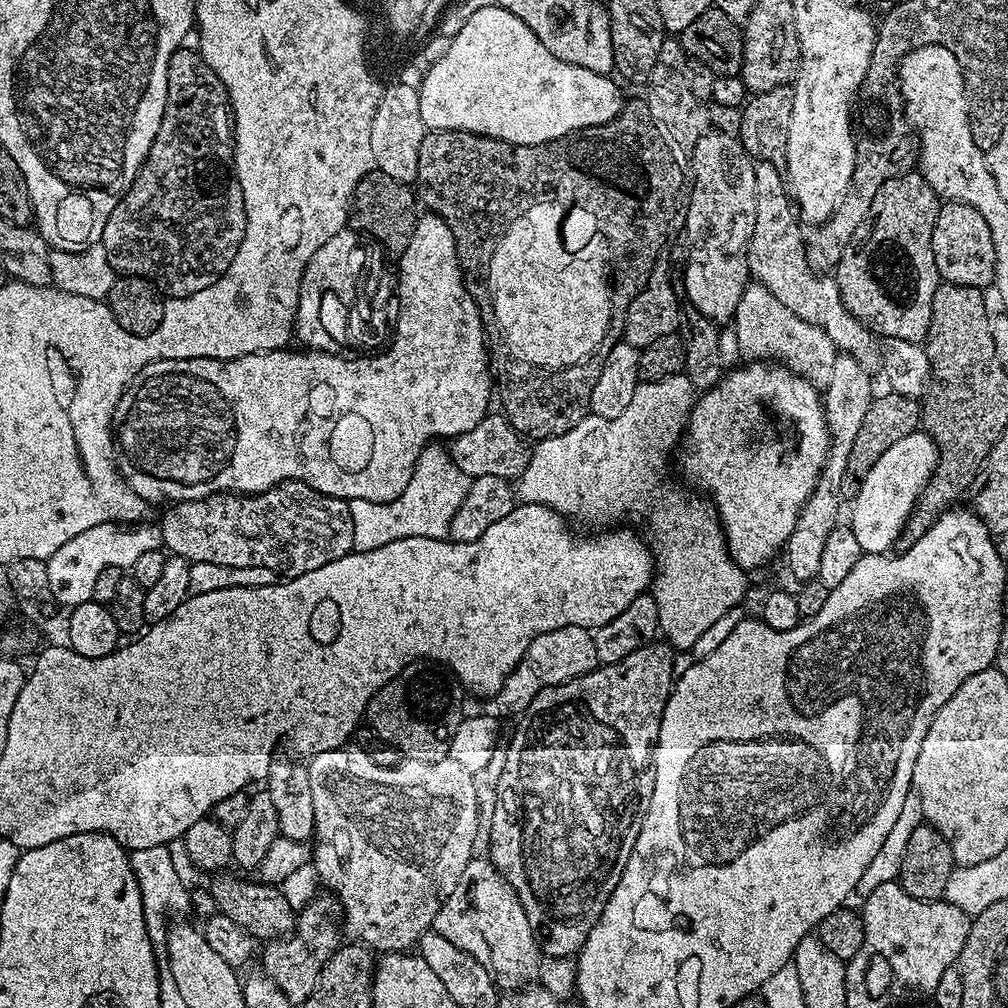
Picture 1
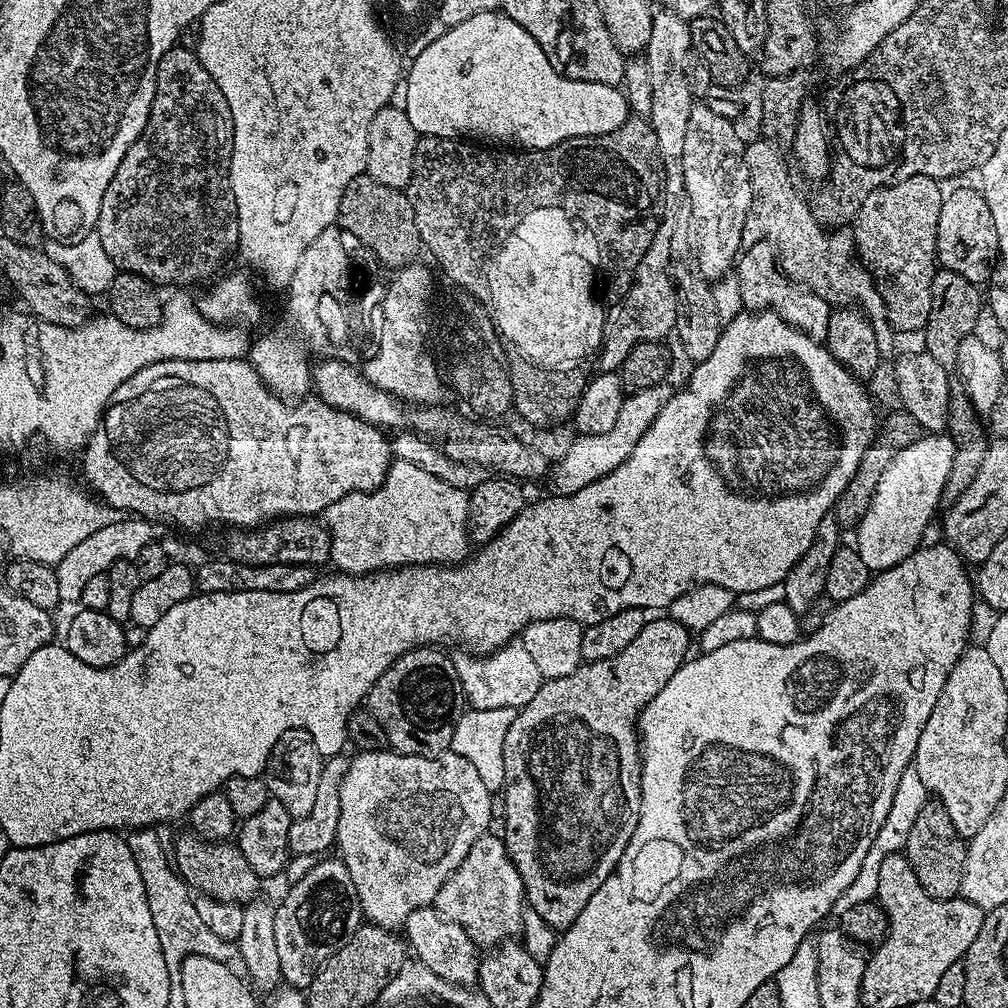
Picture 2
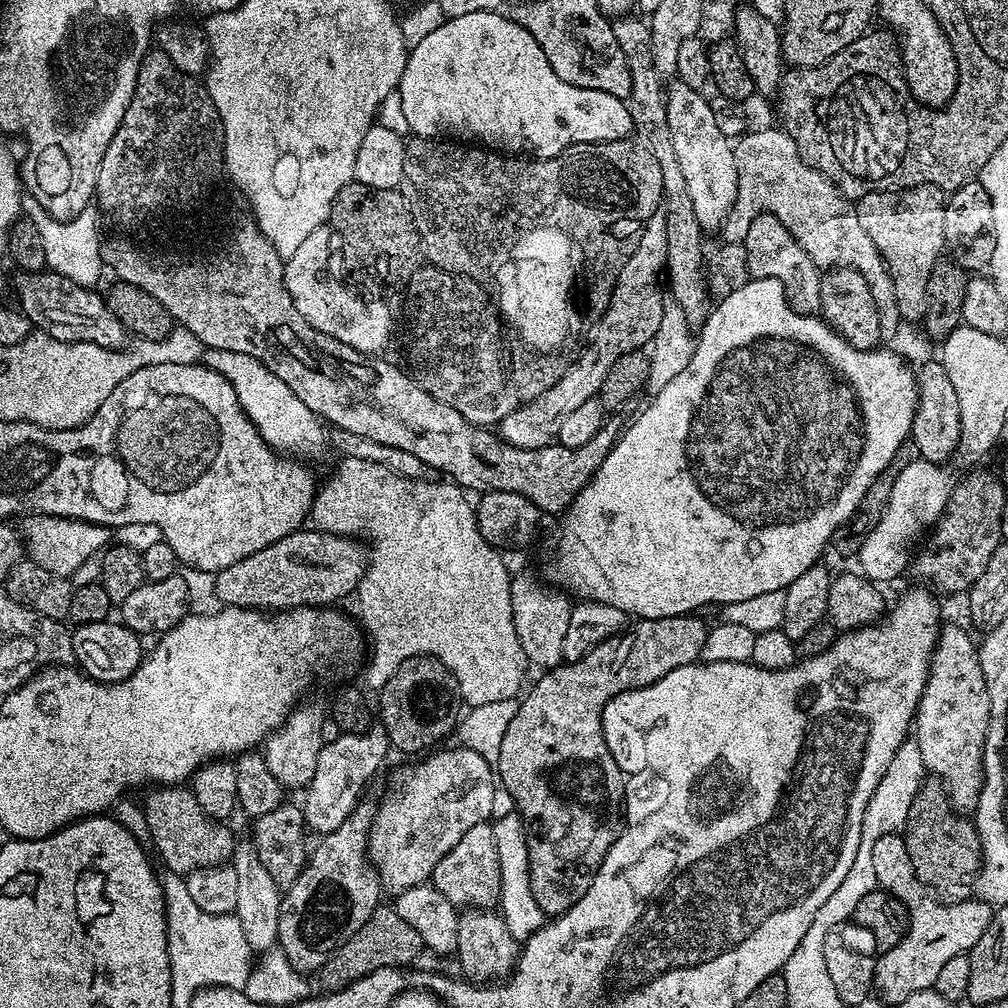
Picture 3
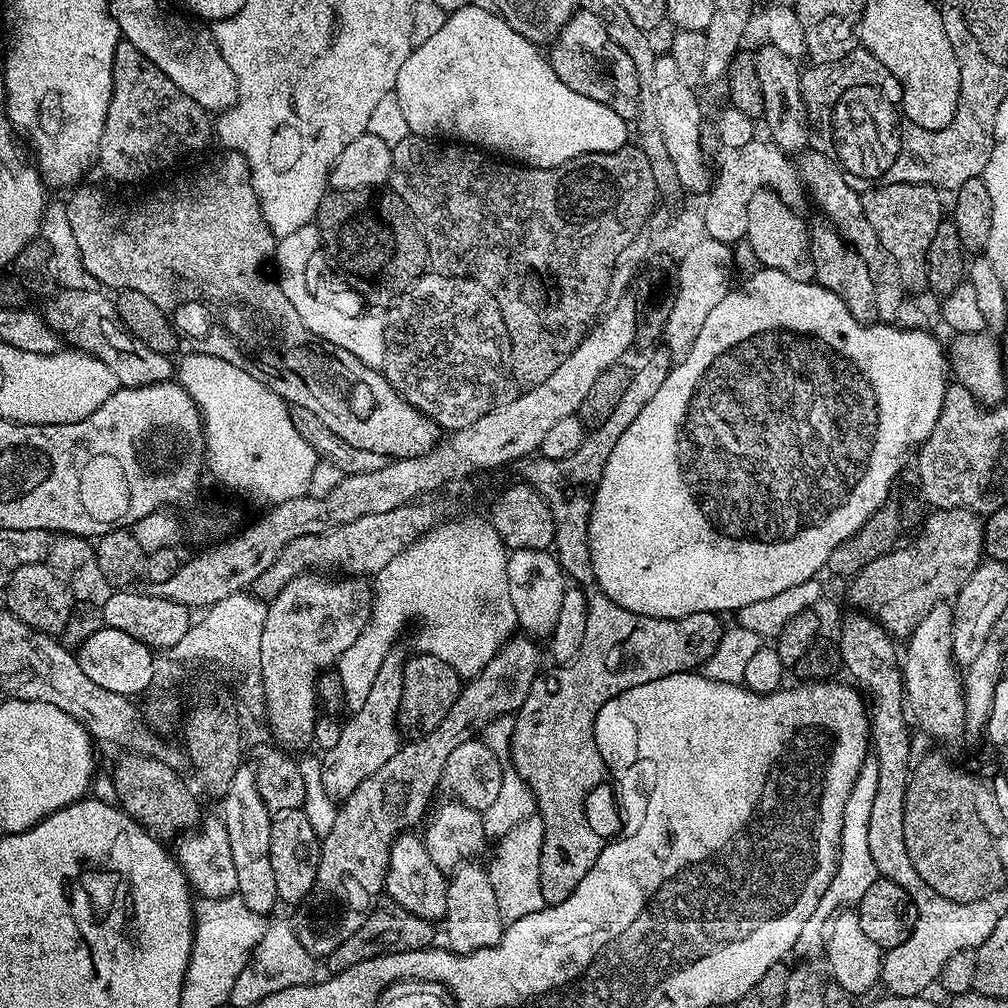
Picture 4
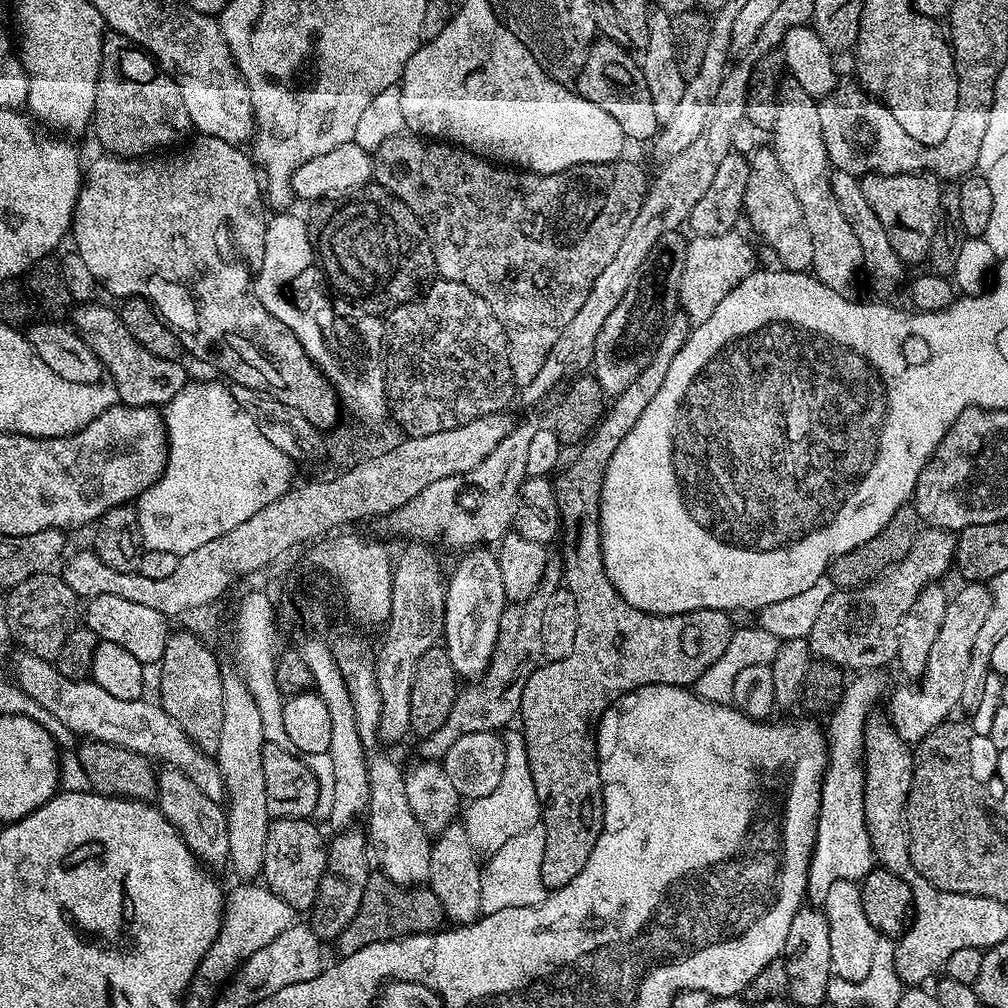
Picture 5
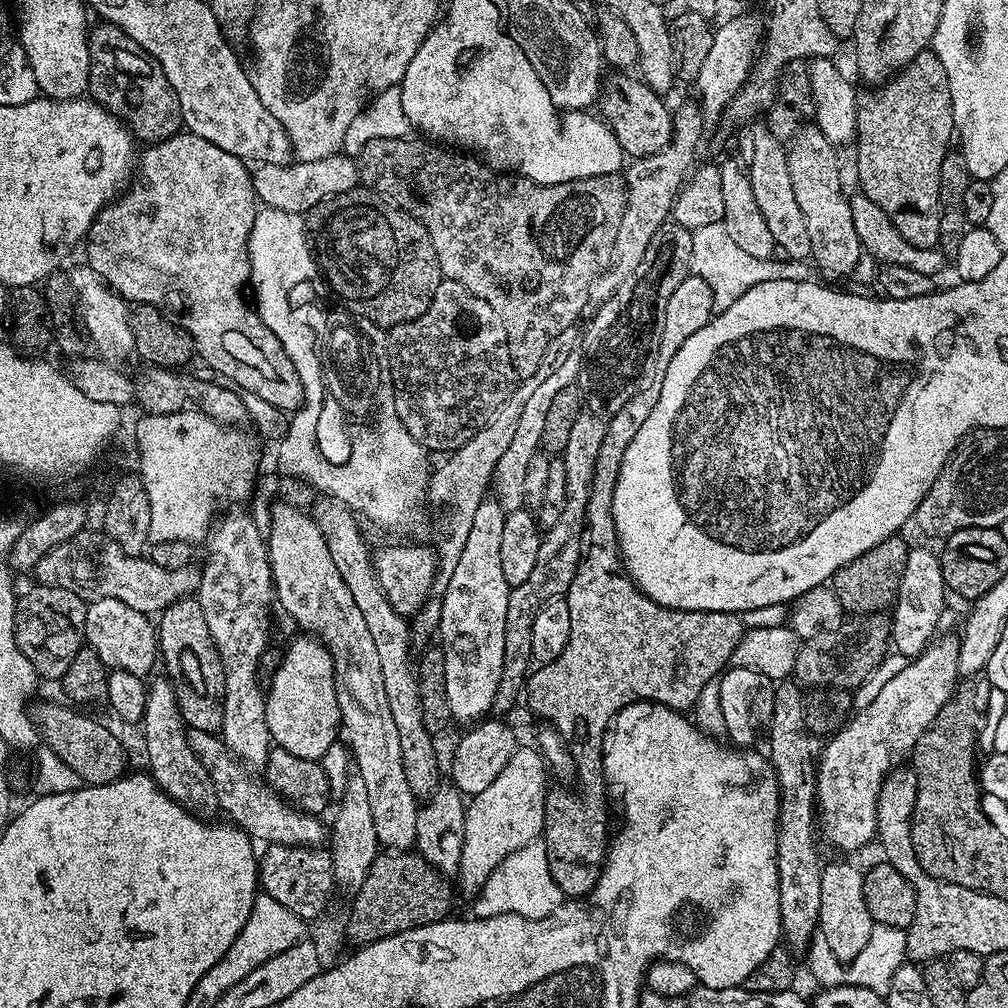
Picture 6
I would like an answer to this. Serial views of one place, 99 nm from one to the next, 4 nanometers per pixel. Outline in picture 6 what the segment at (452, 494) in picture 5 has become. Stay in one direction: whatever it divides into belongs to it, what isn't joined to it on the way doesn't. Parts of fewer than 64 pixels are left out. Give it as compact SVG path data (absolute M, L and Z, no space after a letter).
M579 355L568 356L566 362L562 362L562 366L558 366L554 370L554 374L550 374L550 378L546 378L546 382L542 382L542 386L538 386L538 390L534 390L533 396L528 399L526 406L522 409L522 418L518 418L518 430L514 430L514 439L510 441L510 450L506 450L506 454L502 454L494 477L494 488L496 484L497 492L495 495L505 513L525 507L522 486L526 482L526 470L530 467L530 458L534 458L534 454L541 451L540 443L542 442L542 430L546 427L546 413L550 411L550 405L554 403L554 397L558 395L558 390L579 381L581 363Z

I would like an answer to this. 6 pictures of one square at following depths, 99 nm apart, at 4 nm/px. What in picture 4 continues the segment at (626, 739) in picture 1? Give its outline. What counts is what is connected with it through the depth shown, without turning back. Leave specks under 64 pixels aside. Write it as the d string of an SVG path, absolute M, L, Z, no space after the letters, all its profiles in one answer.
M592 590L587 593L588 613L586 614L586 630L582 634L582 642L578 654L572 659L570 664L561 664L552 666L552 669L541 671L536 677L536 681L532 684L530 694L526 694L526 702L522 702L519 712L515 713L516 725L514 726L514 738L512 739L512 754L510 757L511 767L516 767L516 772L529 784L530 795L536 799L536 812L545 826L545 836L542 838L541 848L541 890L542 898L545 905L551 906L562 902L566 897L578 886L578 882L582 882L582 878L586 878L588 867L595 864L598 854L602 854L605 844L613 839L618 832L618 801L616 793L606 783L609 779L608 768L604 765L602 754L596 745L596 719L598 718L598 710L602 710L602 706L606 706L606 702L610 702L610 698L620 696L626 690L630 690L634 686L642 686L646 682L654 682L658 678L666 678L675 672L691 672L699 669L706 662L706 658L710 658L710 654L714 654L714 650L720 641L720 633L722 631L721 617L715 612L699 612L698 614L690 614L682 618L674 618L667 620L666 618L654 618L653 616L639 616L630 610L626 610L622 606L618 606L613 600L602 591Z

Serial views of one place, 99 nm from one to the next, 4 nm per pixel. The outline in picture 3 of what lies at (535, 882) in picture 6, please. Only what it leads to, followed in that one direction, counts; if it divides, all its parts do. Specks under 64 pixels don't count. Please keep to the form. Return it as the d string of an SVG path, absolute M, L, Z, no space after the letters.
M516 811L497 817L492 824L494 842L498 846L500 898L498 908L514 935L517 943L523 944L532 933L546 922L543 910L534 899L530 887L529 848L525 821Z

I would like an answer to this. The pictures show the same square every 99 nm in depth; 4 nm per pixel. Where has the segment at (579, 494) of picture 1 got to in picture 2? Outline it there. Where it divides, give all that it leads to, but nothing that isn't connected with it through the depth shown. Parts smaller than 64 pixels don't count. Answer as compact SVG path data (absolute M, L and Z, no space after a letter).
M668 386L633 391L622 406L622 414L618 414L618 422L614 426L614 430L593 436L577 435L575 437L577 440L561 454L560 461L557 464L555 461L555 491L560 494L577 492L582 490L582 486L590 486L592 482L598 482L598 478L602 478L613 472L618 466L622 466L622 462L626 462L626 458L632 455L634 446L644 437L646 430L652 425L664 403L671 398L672 393L673 389Z

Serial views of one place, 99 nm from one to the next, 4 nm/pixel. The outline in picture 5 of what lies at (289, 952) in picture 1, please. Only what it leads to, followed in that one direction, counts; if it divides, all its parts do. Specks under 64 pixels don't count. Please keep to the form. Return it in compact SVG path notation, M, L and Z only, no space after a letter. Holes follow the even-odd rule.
M549 559L546 570L542 574L542 582L534 594L525 600L509 603L502 614L502 622L498 622L498 638L494 646L494 654L486 666L486 670L468 689L457 691L454 706L450 706L450 714L446 714L446 722L434 730L434 734L423 737L419 741L421 757L424 760L443 761L446 750L462 738L462 734L471 732L499 733L507 729L508 724L517 719L522 706L522 690L526 690L526 682L530 674L540 667L544 660L542 650L542 618L546 614L546 602L550 602L550 594L562 586L564 569L561 561ZM344 830L339 834L331 837L330 843L327 845L328 849L328 865L322 874L322 882L318 886L318 894L316 901L311 906L310 927L314 930L314 934L322 942L335 942L342 930L346 930L346 926L354 918L354 914L358 914L358 906L362 906L362 890L366 890L366 882L370 875L370 867L368 868L368 860L370 864L370 856L366 851L366 836L363 831L356 832L357 830Z

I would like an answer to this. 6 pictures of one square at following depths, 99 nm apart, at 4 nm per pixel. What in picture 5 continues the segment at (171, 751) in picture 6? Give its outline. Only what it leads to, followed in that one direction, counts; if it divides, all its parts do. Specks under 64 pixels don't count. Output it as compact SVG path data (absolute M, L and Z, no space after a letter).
M169 767L163 771L157 775L154 797L160 812L176 827L177 834L184 839L201 865L209 869L225 867L230 850L227 811L217 801L206 798L206 794L202 794L202 790L198 790L184 772Z

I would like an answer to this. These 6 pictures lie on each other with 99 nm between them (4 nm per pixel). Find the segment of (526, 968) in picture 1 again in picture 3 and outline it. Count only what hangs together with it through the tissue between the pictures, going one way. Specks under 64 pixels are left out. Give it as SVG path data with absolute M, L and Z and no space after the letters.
M492 824L470 826L450 854L434 866L430 882L451 904L491 909L500 898L498 846L494 842Z

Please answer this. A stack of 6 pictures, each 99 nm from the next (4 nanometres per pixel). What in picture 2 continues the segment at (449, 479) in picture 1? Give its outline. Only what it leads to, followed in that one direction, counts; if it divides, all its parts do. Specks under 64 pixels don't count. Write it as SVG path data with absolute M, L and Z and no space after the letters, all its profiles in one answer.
M396 460L388 470L388 476L380 487L373 492L351 492L346 498L338 498L329 508L322 513L323 523L326 525L328 534L332 538L331 563L341 572L347 572L350 576L365 576L368 572L391 570L410 564L455 564L467 557L470 552L470 541L468 538L468 498L469 493L462 488L450 486L450 482L442 482L442 478L434 478L434 474L426 474L418 466L414 466L405 460Z

